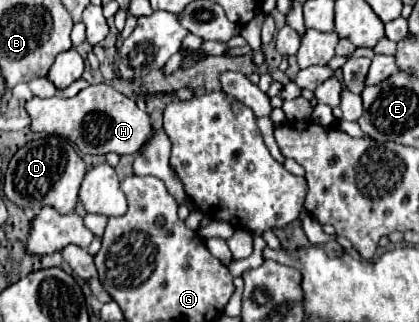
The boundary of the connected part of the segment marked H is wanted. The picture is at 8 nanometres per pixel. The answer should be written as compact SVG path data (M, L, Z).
M99 83L89 85L79 91L75 97L65 99L53 95L49 99L29 99L27 113L31 117L31 129L35 133L53 133L75 143L81 153L89 155L133 155L139 153L141 147L151 139L153 123L151 117L137 107L137 103L123 93L115 91L111 85Z

